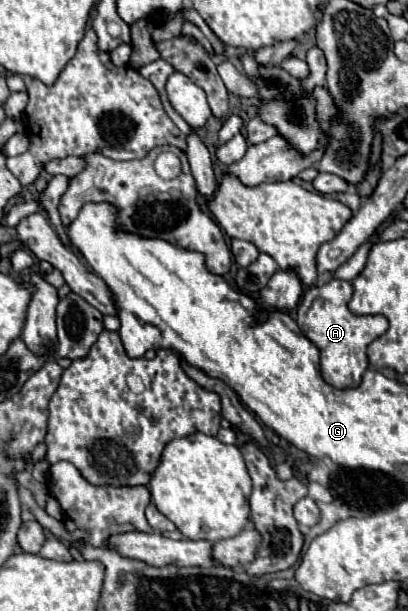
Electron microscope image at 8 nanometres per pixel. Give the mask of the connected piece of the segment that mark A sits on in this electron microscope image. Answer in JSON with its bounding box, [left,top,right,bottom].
[296,279,388,389]

